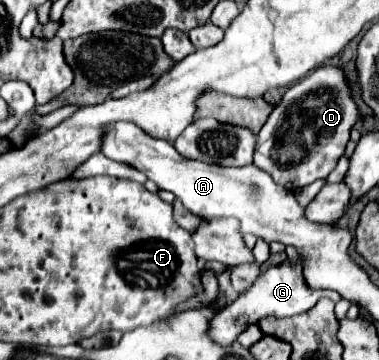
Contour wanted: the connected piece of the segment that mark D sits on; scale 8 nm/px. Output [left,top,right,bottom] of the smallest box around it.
[253,65,359,189]

